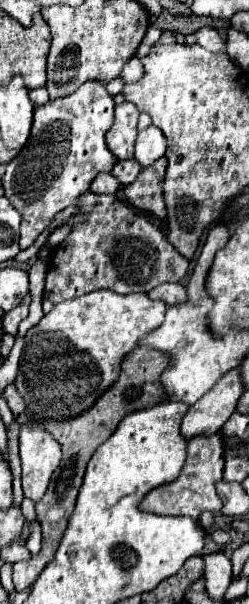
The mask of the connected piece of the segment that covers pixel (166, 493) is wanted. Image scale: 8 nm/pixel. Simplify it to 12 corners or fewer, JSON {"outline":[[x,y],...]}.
{"outline":[[223,437],[189,441],[181,475],[139,503],[155,515],[219,511]]}

